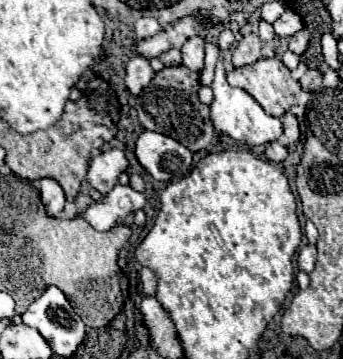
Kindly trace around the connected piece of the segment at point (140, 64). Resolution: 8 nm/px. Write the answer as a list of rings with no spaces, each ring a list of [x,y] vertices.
[[[132,56],[126,64],[126,88],[130,90],[130,94],[138,96],[140,90],[150,84],[150,80],[154,78],[154,70],[150,68],[148,60],[144,56]]]

